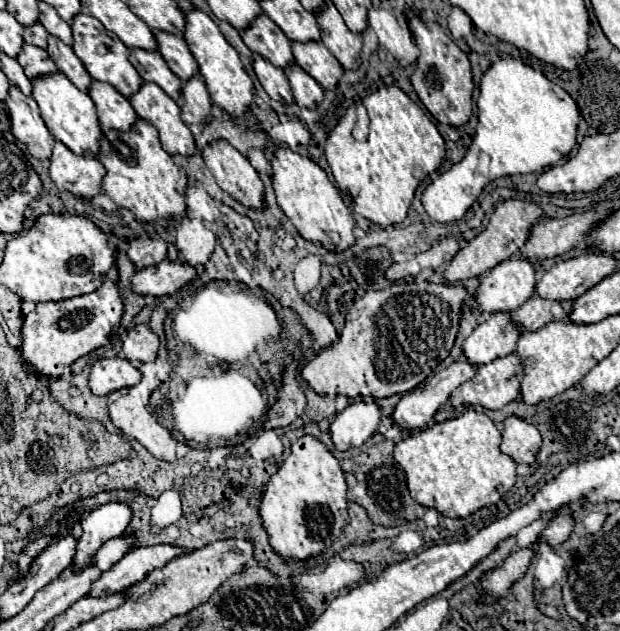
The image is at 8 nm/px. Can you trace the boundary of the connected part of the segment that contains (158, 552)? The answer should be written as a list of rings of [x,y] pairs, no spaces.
[[[155,544],[155,546],[139,546],[133,548],[111,572],[105,572],[95,584],[91,586],[91,596],[105,596],[111,592],[121,592],[141,580],[147,578],[149,572],[163,568],[173,558],[187,554],[185,546],[171,546],[171,544]]]

